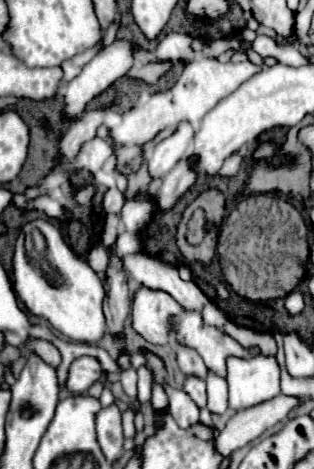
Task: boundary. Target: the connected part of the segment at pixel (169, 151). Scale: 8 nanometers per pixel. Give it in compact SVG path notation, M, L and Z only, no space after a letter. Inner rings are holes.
M188 122L176 126L176 132L154 144L152 154L148 158L148 174L152 178L164 178L178 160L182 160L184 152L194 140L194 128Z

